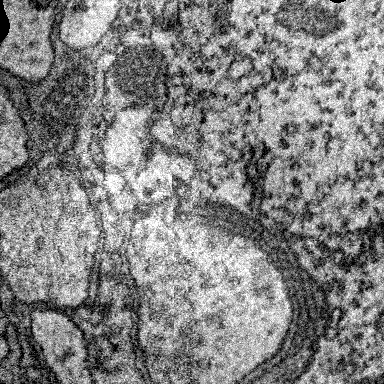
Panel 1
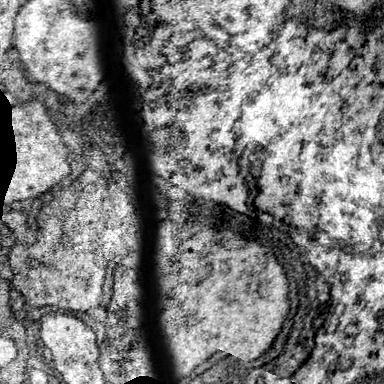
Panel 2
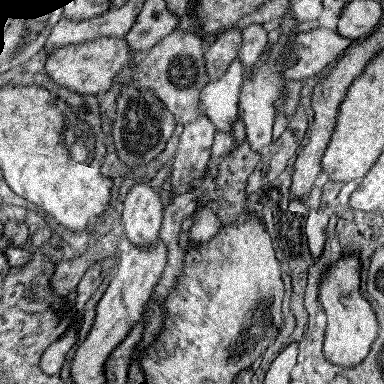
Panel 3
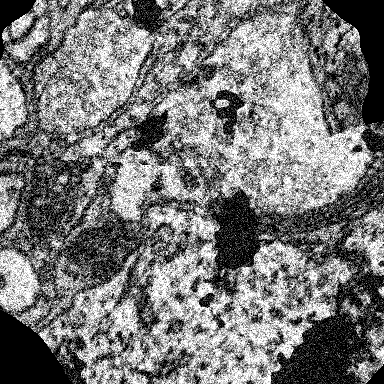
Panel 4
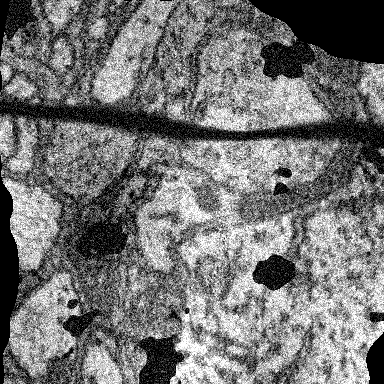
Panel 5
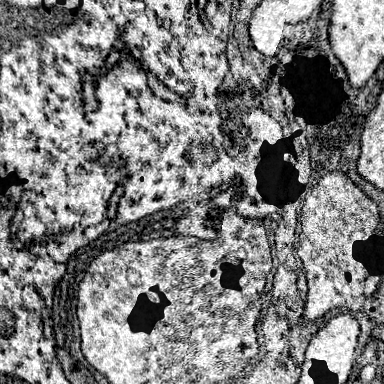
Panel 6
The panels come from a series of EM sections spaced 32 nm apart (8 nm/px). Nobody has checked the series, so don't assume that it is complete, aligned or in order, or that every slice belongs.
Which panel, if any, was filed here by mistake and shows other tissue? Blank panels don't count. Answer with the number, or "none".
3

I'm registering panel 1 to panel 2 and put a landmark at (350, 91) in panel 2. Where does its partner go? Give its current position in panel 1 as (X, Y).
(350, 95)

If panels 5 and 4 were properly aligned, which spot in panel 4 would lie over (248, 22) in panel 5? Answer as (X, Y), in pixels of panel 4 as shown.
(300, 11)

